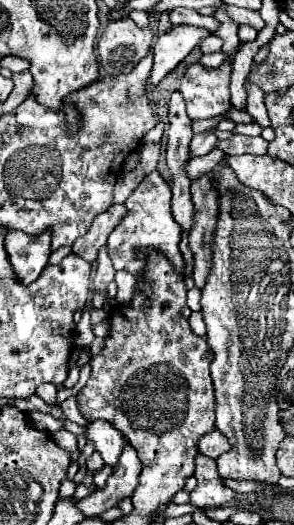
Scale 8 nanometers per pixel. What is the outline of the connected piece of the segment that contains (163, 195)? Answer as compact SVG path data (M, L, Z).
M158 171L148 173L140 181L140 185L132 191L132 195L124 203L126 209L128 209L126 217L118 223L118 227L108 237L108 253L110 253L110 259L114 263L114 269L128 271L132 275L142 275L142 265L146 263L146 253L144 251L148 247L156 247L174 263L176 271L182 273L184 259L182 259L180 249L178 249L182 229L172 217L170 197L172 197L172 191Z

